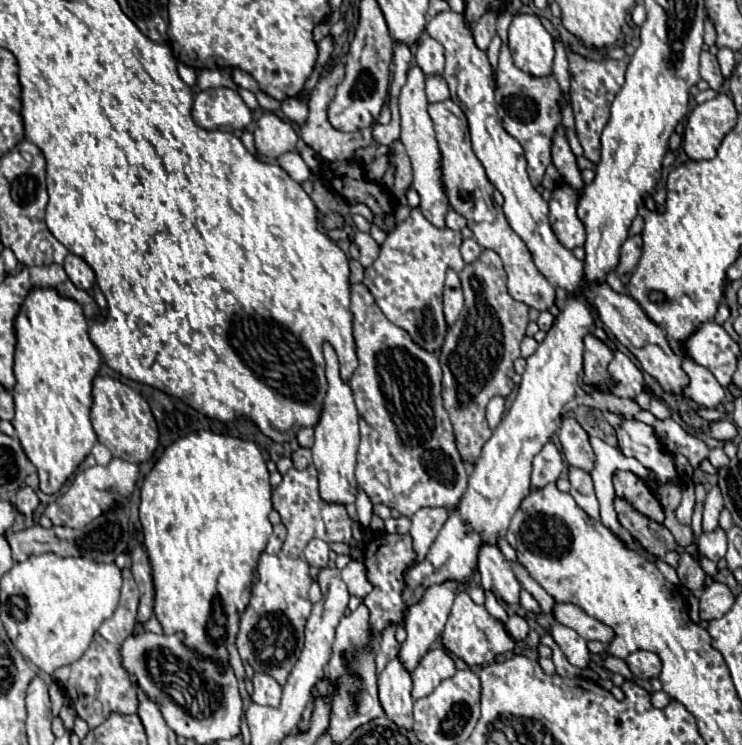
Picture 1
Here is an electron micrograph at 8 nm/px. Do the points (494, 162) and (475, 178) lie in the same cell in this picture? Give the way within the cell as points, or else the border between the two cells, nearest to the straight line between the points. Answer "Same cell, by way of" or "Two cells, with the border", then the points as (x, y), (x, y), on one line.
Two cells, with the border (465, 117), (467, 117), (469, 128), (468, 140), (472, 143), (473, 151), (480, 164), (485, 168), (488, 180), (496, 187), (497, 193)

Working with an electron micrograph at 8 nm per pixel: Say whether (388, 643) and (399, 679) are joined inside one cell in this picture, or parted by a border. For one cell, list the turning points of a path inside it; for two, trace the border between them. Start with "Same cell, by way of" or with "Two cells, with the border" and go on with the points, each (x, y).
Two cells, with the border (378, 676), (383, 672), (383, 669), (385, 669), (389, 661), (392, 661), (393, 659), (397, 658)

